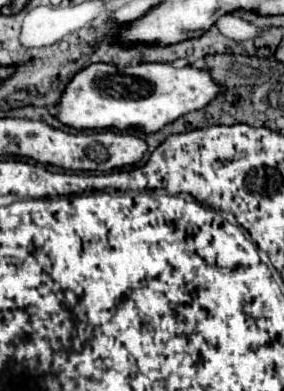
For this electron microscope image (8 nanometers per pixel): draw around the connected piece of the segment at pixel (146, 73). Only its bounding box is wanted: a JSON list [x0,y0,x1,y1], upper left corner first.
[57,63,225,133]

